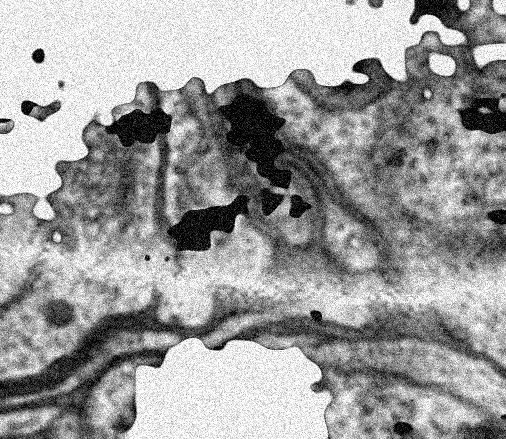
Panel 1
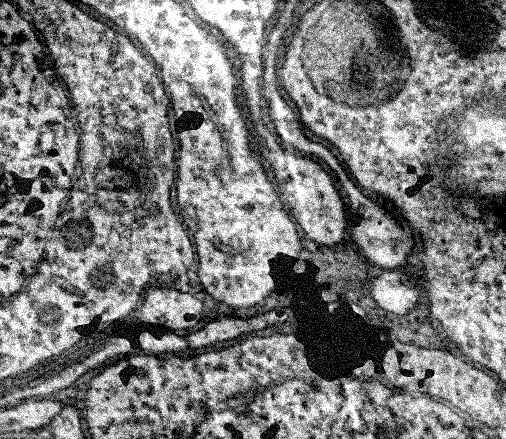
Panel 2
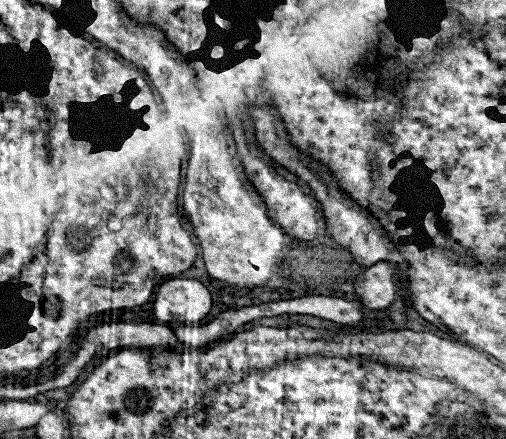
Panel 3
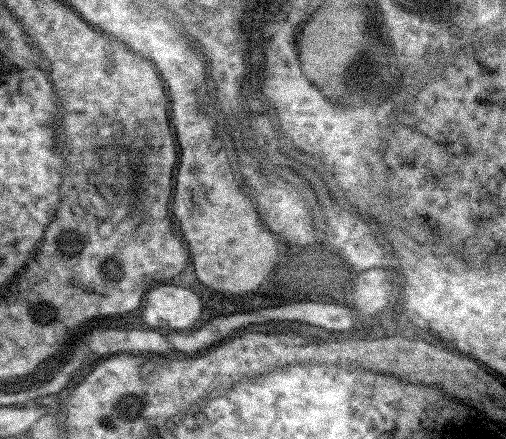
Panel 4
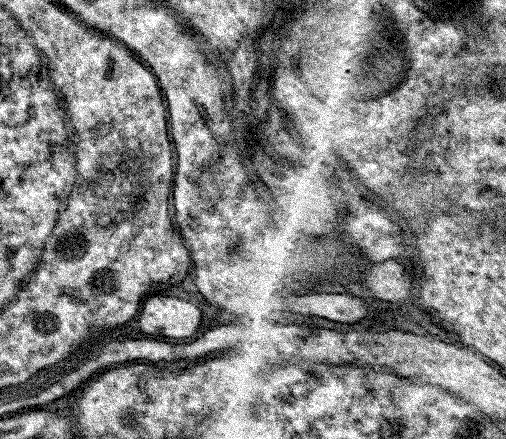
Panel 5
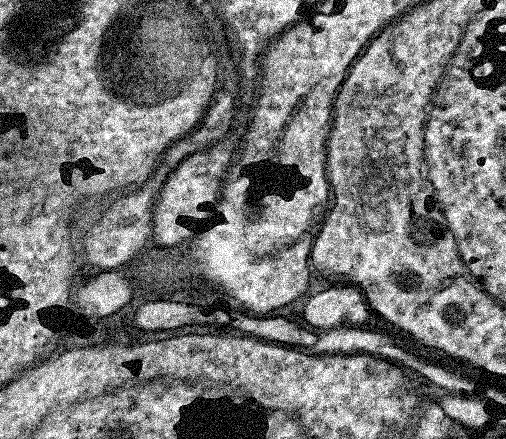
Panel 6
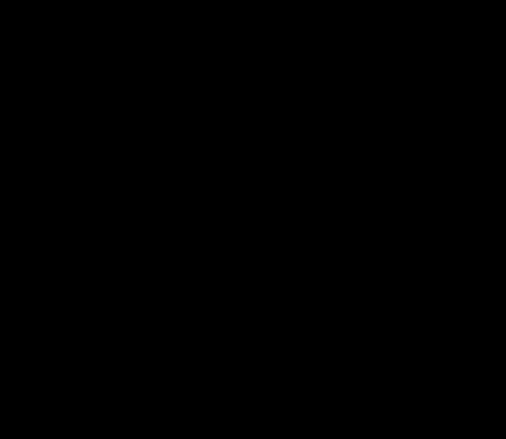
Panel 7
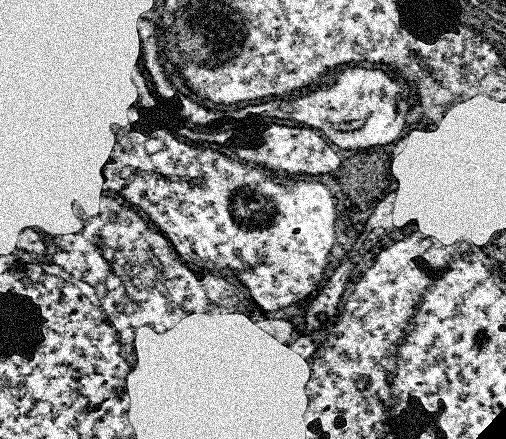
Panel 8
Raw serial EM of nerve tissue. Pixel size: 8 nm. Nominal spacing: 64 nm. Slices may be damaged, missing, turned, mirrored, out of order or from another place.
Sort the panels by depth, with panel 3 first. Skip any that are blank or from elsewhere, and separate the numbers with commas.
3, 4, 1, 5, 2, 6, 8

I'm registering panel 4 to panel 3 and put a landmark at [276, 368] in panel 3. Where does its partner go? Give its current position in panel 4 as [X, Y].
[266, 374]

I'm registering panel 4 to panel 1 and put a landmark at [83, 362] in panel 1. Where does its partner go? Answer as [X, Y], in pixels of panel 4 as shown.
[70, 362]

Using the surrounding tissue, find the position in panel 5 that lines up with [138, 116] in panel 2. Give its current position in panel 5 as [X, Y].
[136, 125]

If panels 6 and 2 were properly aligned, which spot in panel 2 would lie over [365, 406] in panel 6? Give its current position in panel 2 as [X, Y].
[140, 406]

